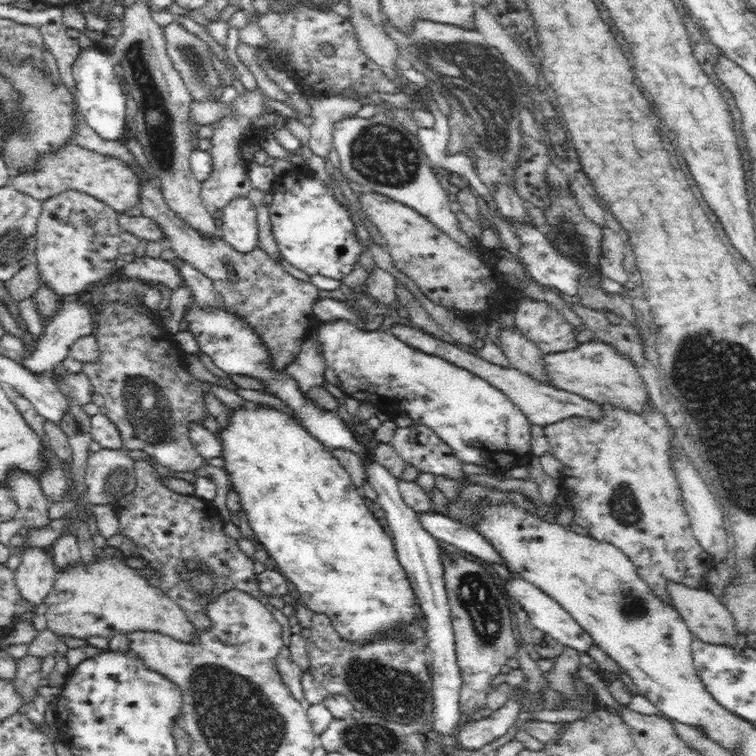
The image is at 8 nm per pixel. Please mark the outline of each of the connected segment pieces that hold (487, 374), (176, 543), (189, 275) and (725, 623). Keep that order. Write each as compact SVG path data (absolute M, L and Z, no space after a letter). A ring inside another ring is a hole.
M394 323L390 325L388 332L395 337L399 337L401 341L407 342L412 348L417 348L424 353L430 353L431 356L442 357L443 360L459 365L460 368L468 369L472 374L480 376L491 385L495 385L500 392L505 393L511 399L512 404L515 404L528 417L528 420L532 421L532 424L538 424L538 426L543 427L568 418L568 416L587 416L588 418L600 418L602 416L600 407L594 401L567 390L557 389L551 384L541 383L530 375L512 367L504 368L487 362L476 354L469 353L463 347L440 341L416 327Z
M144 459L135 461L135 471L135 489L129 495L118 500L114 504L114 508L119 520L119 532L132 538L136 542L136 550L141 558L150 562L149 567L160 573L158 576L150 576L150 585L160 588L177 606L180 606L195 629L211 627L211 620L207 614L208 603L216 600L221 593L236 590L259 600L281 625L283 631L281 634L283 636L283 647L276 657L277 671L292 697L296 701L307 705L302 687L303 670L300 665L291 660L289 653L290 638L293 634L288 618L288 610L281 611L272 606L267 600L267 595L259 590L257 574L254 572L254 559L246 558L236 541L226 536L223 530L225 522L218 513L218 509L212 505L212 501L200 499L194 494L178 494L164 487L156 477L156 470Z
M169 247L162 251L161 258L178 266L181 275L185 278L185 282L191 288L195 302L199 306L219 306L220 302L214 297L213 282L208 278L208 275L198 271L184 258L179 258Z
M679 583L667 584L668 594L671 596L671 605L677 610L688 626L690 632L704 642L714 644L728 644L736 647L743 644L742 639L736 633L735 621L727 607L719 597L703 589L696 589L694 586L685 586Z

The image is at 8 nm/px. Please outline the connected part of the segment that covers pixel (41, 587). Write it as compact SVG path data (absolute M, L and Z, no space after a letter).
M28 549L21 557L22 563L15 571L15 584L20 595L30 604L45 602L52 592L57 576L56 566L47 552L41 549Z

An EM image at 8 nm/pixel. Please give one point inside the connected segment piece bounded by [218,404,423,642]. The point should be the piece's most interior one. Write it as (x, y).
(300, 502)

